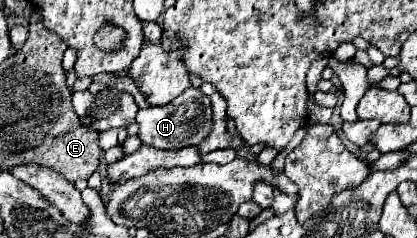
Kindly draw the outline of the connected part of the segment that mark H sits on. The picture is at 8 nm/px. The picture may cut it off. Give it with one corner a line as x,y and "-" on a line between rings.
189,87
187,93
181,93
175,101
171,101
171,105
139,109
135,121
139,125
139,139
143,145
155,149
183,149
199,145
211,131
211,101
199,89

